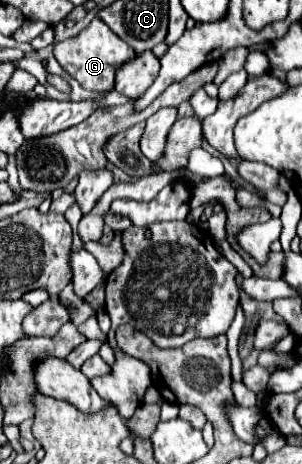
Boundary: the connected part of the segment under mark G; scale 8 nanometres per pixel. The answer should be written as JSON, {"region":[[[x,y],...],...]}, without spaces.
{"region":[[[91,21],[89,33],[79,33],[67,41],[59,41],[53,47],[55,59],[59,65],[79,81],[81,87],[95,91],[95,93],[107,93],[113,89],[115,83],[115,71],[121,67],[123,61],[131,59],[135,53],[129,49],[125,41],[121,41],[103,21]]]}

